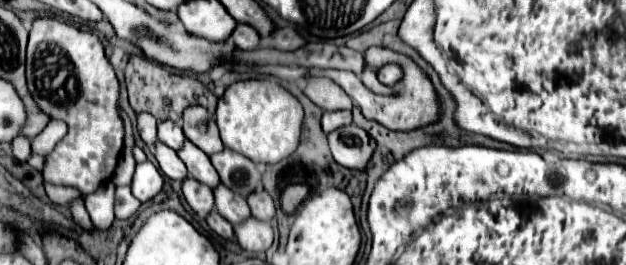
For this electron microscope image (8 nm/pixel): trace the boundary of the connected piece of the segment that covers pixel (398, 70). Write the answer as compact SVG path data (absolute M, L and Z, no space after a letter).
M388 63L388 65L382 65L380 69L378 69L378 79L384 83L384 85L390 85L390 87L394 87L394 85L398 85L400 81L402 81L402 67L400 65L396 65L396 63Z

